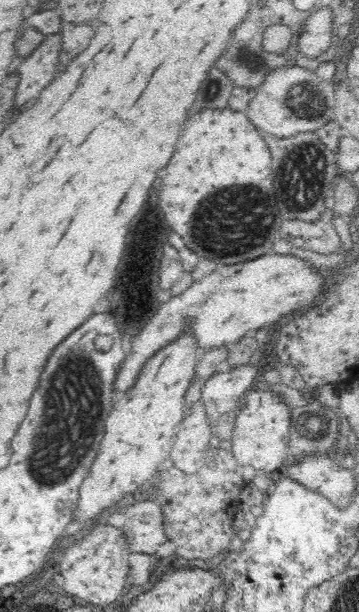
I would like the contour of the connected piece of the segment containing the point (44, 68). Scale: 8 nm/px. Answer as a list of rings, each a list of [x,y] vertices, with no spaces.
[[[48,35],[42,45],[20,63],[20,85],[16,91],[16,105],[20,107],[28,99],[40,95],[40,89],[46,87],[58,69],[58,55],[62,51],[62,35]]]

